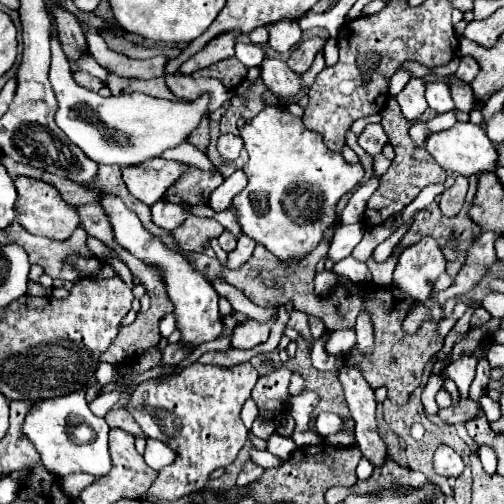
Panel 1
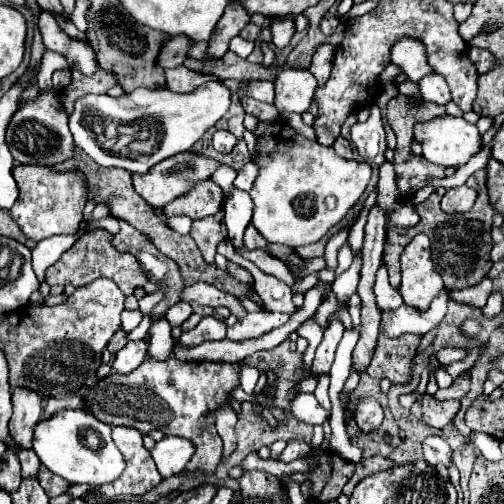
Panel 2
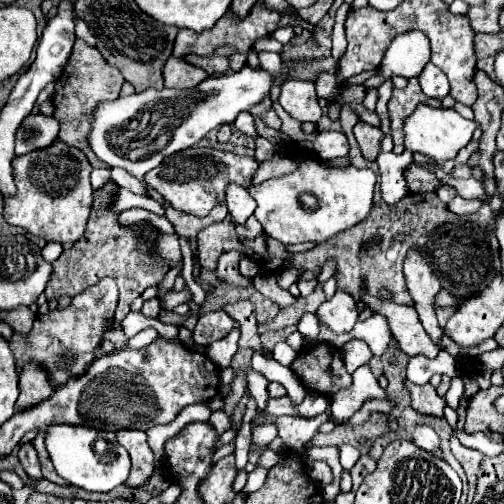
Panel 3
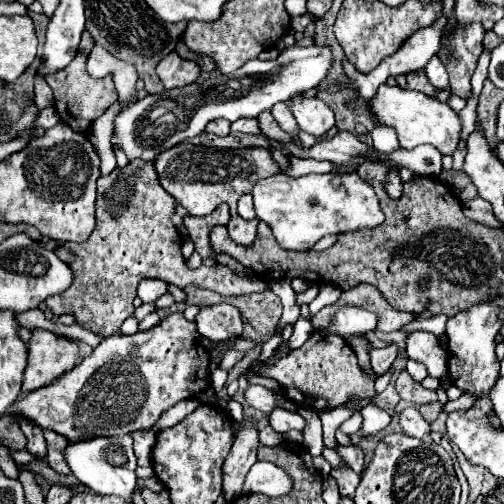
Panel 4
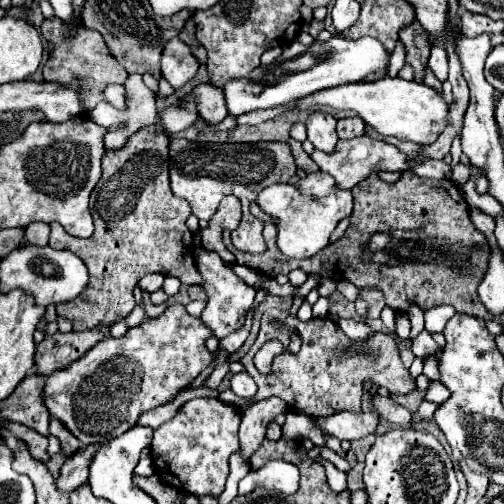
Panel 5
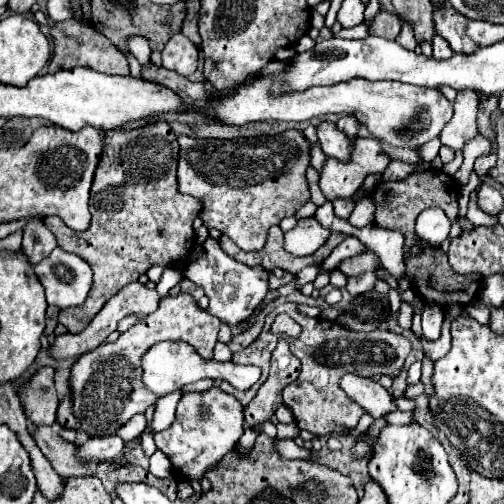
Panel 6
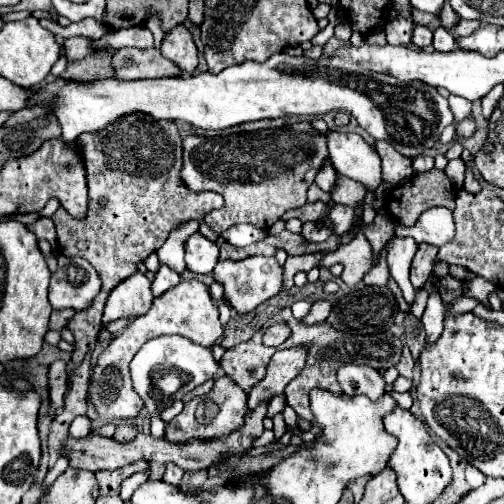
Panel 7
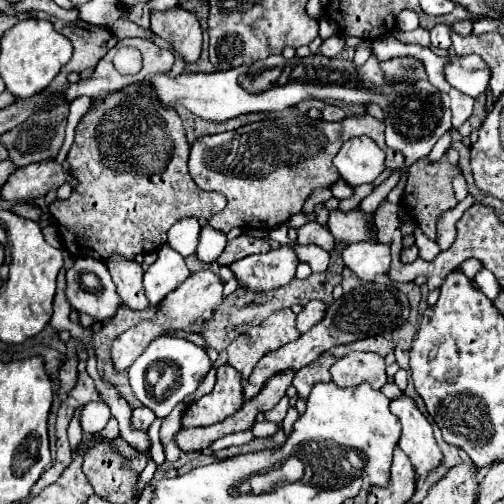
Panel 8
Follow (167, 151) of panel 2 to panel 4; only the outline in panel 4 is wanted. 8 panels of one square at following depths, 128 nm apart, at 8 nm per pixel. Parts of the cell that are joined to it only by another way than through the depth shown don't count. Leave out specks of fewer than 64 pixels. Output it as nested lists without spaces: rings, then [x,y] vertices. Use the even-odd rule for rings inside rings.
[[[290,46],[276,60],[262,62],[258,58],[248,60],[244,68],[232,74],[214,72],[206,80],[198,80],[184,88],[164,90],[150,94],[118,112],[114,118],[112,150],[122,150],[132,160],[156,160],[160,152],[174,148],[176,144],[194,138],[204,132],[206,124],[218,118],[230,122],[238,118],[256,118],[260,112],[270,110],[276,102],[288,102],[294,94],[306,92],[318,86],[332,64],[332,50],[328,46]],[[192,98],[192,106],[186,104]]]

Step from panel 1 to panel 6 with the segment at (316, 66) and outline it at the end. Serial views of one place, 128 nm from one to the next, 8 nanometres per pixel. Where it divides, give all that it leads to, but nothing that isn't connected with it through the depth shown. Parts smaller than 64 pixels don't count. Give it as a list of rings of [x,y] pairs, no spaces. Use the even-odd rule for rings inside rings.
[[[320,122],[316,126],[316,134],[318,134],[320,148],[324,150],[326,156],[342,162],[348,160],[348,148],[352,148],[352,140],[348,140],[344,132],[336,128],[334,122]]]

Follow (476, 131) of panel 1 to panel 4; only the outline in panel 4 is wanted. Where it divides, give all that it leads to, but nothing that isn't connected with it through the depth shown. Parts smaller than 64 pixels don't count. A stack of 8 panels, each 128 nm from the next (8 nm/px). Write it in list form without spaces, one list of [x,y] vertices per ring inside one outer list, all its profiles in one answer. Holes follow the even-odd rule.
[[[382,84],[376,96],[370,100],[370,110],[380,126],[390,126],[396,130],[400,146],[406,150],[412,150],[420,144],[432,144],[442,154],[454,154],[458,148],[462,132],[460,118],[448,104],[438,102],[436,98],[428,98],[422,92],[410,92],[400,86]]]

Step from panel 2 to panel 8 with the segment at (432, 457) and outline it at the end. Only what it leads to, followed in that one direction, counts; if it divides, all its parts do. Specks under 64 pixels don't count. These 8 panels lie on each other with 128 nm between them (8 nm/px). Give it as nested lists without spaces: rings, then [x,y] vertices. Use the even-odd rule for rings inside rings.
[[[350,352],[330,368],[330,374],[332,382],[340,388],[354,388],[368,382],[378,390],[386,384],[384,358],[370,352]]]

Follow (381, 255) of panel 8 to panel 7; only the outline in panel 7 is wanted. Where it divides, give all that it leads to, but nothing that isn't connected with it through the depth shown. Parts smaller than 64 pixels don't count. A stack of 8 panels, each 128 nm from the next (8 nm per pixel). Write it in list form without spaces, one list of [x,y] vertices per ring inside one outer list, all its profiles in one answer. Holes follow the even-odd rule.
[[[358,232],[350,244],[340,246],[336,252],[324,254],[318,262],[318,268],[330,268],[332,264],[344,264],[344,272],[340,280],[348,286],[356,286],[362,282],[362,276],[372,268],[372,248],[362,232]]]

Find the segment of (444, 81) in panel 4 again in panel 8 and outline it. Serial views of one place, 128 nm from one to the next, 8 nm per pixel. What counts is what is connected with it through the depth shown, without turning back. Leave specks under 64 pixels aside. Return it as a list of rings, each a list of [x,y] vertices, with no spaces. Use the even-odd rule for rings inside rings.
[[[436,24],[436,26],[430,30],[430,34],[432,34],[432,44],[434,44],[436,48],[448,50],[448,48],[452,46],[452,42],[450,42],[450,26],[446,26],[446,24]]]

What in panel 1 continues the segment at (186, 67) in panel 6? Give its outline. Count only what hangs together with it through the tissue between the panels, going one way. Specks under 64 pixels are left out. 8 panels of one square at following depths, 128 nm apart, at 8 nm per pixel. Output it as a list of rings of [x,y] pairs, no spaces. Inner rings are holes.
[[[176,72],[166,78],[166,84],[176,98],[184,98],[184,100],[196,100],[202,94],[208,94],[210,96],[210,106],[208,106],[210,112],[214,112],[226,100],[235,96],[234,91],[226,90],[220,84],[220,80],[216,80],[216,78],[192,78],[192,76],[184,76],[184,74]]]

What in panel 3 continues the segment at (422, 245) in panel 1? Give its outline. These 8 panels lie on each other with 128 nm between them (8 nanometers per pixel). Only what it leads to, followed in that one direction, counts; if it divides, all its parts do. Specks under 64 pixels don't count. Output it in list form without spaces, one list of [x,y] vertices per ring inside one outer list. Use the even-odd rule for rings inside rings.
[[[410,248],[408,252],[404,260],[404,276],[406,276],[408,292],[414,300],[414,310],[418,312],[424,330],[440,346],[440,336],[444,332],[440,330],[436,320],[436,294],[440,292],[442,286],[418,248]]]

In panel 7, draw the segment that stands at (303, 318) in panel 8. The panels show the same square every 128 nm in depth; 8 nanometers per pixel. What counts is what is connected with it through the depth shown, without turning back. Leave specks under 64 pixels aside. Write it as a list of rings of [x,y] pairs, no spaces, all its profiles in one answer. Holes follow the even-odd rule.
[[[318,300],[318,302],[312,304],[312,312],[304,318],[304,322],[306,322],[306,324],[318,324],[318,322],[324,322],[324,320],[328,318],[330,310],[332,310],[332,304],[330,304],[328,300]]]

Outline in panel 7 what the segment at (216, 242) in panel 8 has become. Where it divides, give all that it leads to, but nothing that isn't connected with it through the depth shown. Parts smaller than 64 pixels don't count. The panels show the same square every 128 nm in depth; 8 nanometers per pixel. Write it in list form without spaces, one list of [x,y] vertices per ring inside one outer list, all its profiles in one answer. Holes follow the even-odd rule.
[[[200,232],[186,242],[186,268],[194,274],[210,274],[218,262],[218,244],[204,238]]]

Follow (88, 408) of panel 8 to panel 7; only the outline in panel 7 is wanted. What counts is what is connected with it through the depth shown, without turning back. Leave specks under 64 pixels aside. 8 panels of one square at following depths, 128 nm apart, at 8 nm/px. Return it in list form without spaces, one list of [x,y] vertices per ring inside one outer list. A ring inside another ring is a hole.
[[[78,416],[72,424],[70,424],[70,436],[74,438],[84,438],[90,434],[90,420],[86,416]]]

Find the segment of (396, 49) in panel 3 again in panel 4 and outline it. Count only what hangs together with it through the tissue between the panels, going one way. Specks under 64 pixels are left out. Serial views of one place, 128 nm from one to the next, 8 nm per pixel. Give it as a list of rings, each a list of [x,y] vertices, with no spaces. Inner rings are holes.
[[[442,15],[432,26],[428,26],[428,28],[420,28],[420,30],[416,30],[412,36],[408,36],[406,40],[404,40],[404,44],[392,54],[392,56],[388,56],[388,58],[384,58],[370,74],[360,74],[346,58],[342,60],[342,66],[344,66],[344,72],[346,72],[346,76],[354,82],[354,84],[358,84],[358,94],[364,98],[364,100],[372,100],[372,96],[376,94],[376,88],[380,86],[380,84],[384,84],[390,76],[400,76],[400,74],[410,74],[410,72],[418,72],[418,70],[424,70],[424,66],[426,66],[426,62],[440,50],[440,30],[444,28],[448,24],[447,18]]]

